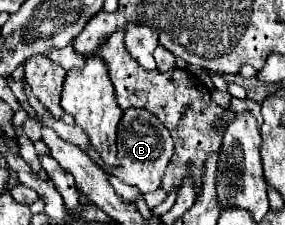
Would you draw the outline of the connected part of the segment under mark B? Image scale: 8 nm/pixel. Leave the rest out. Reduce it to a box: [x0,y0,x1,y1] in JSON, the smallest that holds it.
[111,107,173,193]

